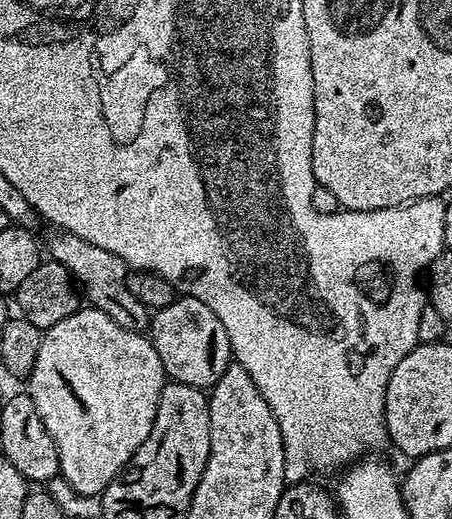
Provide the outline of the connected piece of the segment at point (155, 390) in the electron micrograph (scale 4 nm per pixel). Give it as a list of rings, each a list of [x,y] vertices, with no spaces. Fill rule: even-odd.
[[[82,307],[71,315],[67,315],[67,319],[55,323],[55,327],[44,330],[39,343],[39,359],[35,359],[35,367],[27,378],[27,384],[29,384],[27,392],[35,403],[51,439],[55,439],[55,447],[59,451],[60,476],[64,477],[66,483],[71,487],[75,487],[75,491],[79,491],[79,495],[97,497],[109,486],[109,481],[117,477],[121,468],[135,455],[135,451],[139,451],[139,447],[143,447],[143,439],[147,439],[147,435],[151,435],[151,427],[155,423],[155,411],[159,407],[159,395],[166,383],[165,368],[163,363],[159,363],[159,351],[155,351],[153,342],[149,340],[148,336],[145,333],[127,331],[123,327],[119,327],[119,323],[115,323],[115,319],[111,319],[103,311],[92,307]]]

